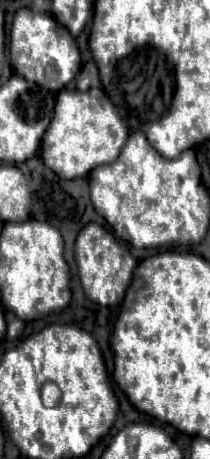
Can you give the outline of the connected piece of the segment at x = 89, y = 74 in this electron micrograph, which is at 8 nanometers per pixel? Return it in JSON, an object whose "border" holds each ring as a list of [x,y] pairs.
{"border":[[[87,62],[83,66],[83,70],[79,72],[79,76],[75,78],[77,82],[77,88],[79,90],[89,90],[89,88],[99,88],[101,82],[99,82],[99,72],[97,72],[97,66],[93,62]]]}

